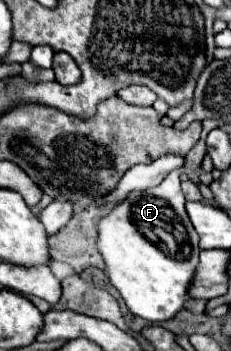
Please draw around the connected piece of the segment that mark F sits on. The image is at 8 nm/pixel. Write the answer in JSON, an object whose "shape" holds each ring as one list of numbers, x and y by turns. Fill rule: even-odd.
{"shape":[[176,169,164,179,158,187,146,191,130,191,124,201,114,205,114,209,100,219,98,223,98,237,96,249,104,259,104,273,110,283,120,291,126,307,130,313,160,323,172,319,188,299,188,285,194,277,198,265,198,233,194,231,188,213,184,209,184,195,180,191,180,175,186,173,184,169]]}

